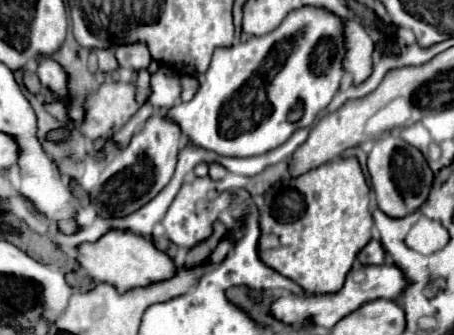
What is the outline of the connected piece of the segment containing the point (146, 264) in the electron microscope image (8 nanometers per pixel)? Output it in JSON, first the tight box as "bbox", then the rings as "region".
{"bbox":[77,230,175,292],"region":[[[109,230],[97,242],[83,242],[77,246],[77,262],[97,282],[109,282],[119,292],[147,286],[151,282],[167,280],[175,274],[175,262],[161,250],[157,250],[147,238],[135,236],[135,232]]]}

